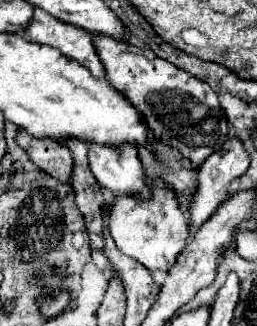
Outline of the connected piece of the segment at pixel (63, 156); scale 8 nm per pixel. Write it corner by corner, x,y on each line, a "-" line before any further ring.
20,130
16,136
16,142
28,152
32,162
44,170
46,174
58,178
60,182
70,182
74,158
68,148
64,148
58,142
52,140
38,140
32,138
26,130

